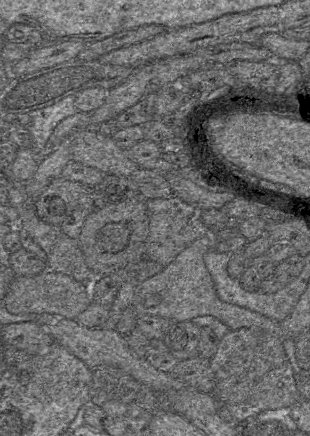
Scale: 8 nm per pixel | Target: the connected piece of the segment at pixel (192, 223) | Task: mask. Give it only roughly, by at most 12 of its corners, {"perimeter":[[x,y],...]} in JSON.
{"perimeter":[[147,200],[146,258],[164,267],[209,235],[203,210]]}

